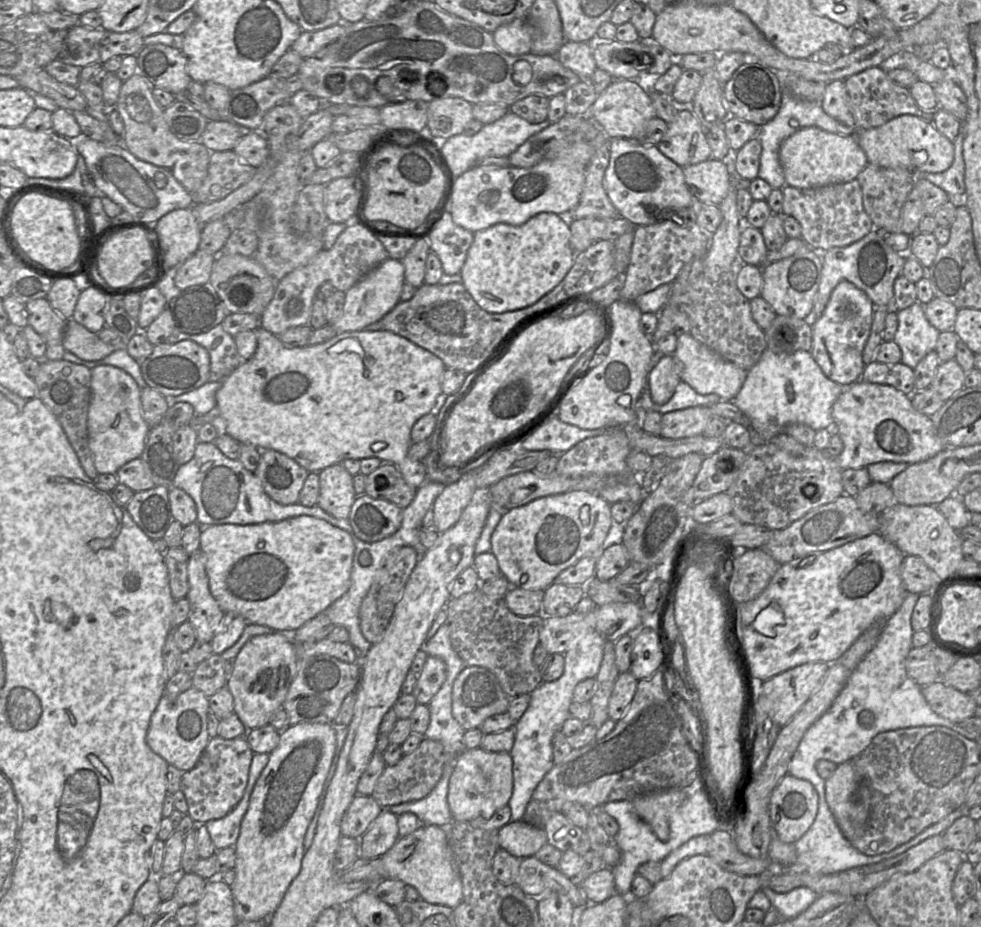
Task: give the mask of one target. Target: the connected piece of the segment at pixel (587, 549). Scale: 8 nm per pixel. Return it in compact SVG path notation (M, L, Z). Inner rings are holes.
M578 490L538 498L524 506L506 511L491 535L491 553L496 557L501 574L511 587L545 591L560 572L583 557L597 556L605 547L613 519L611 505L597 494Z

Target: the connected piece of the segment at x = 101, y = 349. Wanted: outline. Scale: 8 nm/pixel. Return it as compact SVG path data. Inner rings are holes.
M73 319L67 320L62 344L65 351L86 361L98 361L115 350L126 348L119 337L111 343L105 343L97 333L89 331Z

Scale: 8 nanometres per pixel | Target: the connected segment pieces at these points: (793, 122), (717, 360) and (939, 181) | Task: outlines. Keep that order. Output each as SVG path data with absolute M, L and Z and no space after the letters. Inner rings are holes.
M782 90L781 94L781 103L777 114L770 121L760 126L756 135L762 146L758 178L765 180L772 189L782 189L786 185L783 169L779 161L779 149L781 143L797 130L805 127L817 127L843 136L854 135L857 132L857 129L849 127L826 114L822 109L822 101L798 99L789 90Z
M690 333L677 336L674 355L682 363L682 381L702 395L717 394L722 400L733 401L747 377L747 370L725 360L718 353L694 339Z
M961 126L961 130L957 137L952 141L954 146L954 159L952 165L940 173L913 173L916 178L924 178L940 187L948 194L948 199L954 195L962 195L965 193L965 162L963 158L963 140L965 131Z

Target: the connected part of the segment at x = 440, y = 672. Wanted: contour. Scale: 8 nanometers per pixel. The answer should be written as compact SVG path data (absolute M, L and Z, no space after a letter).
M428 656L411 694L418 704L427 705L440 690L445 679L444 661L438 657Z

